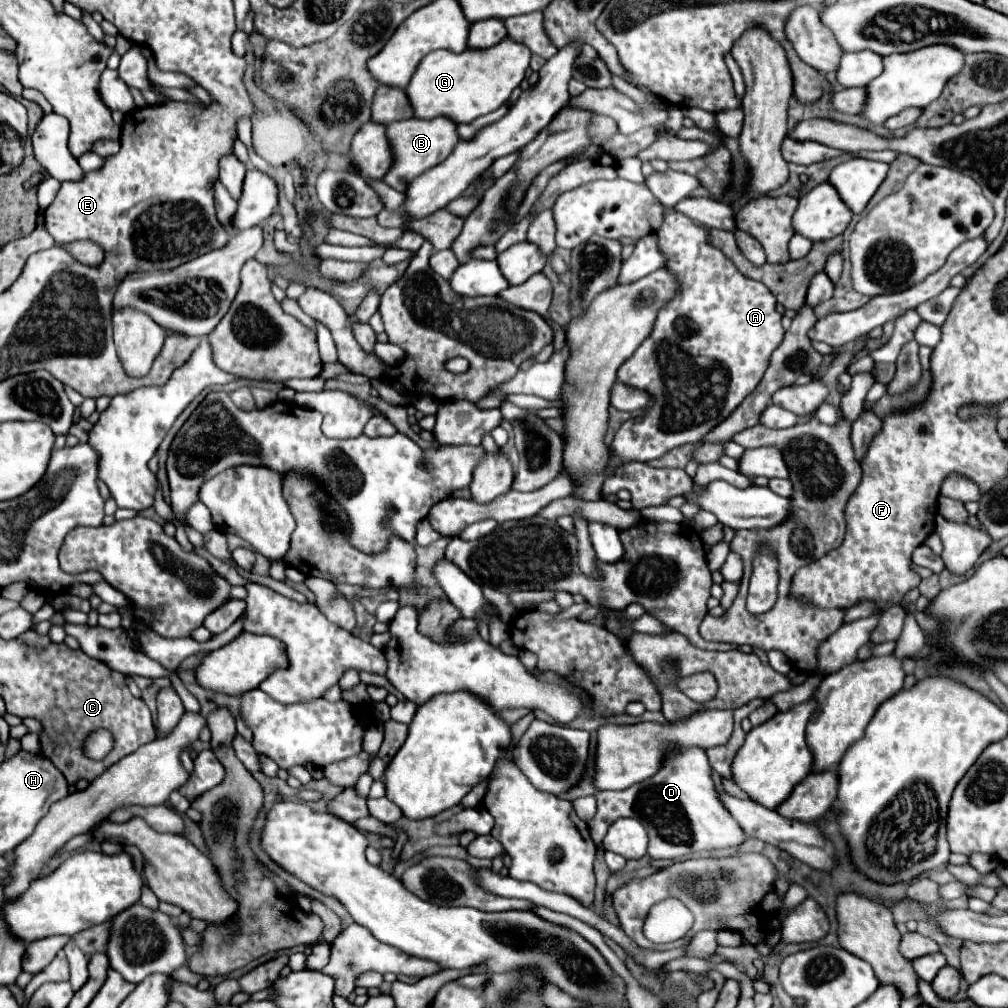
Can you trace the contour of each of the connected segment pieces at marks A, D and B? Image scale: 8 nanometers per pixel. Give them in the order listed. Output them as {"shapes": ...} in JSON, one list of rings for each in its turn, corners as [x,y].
{"shapes":[[[[664,209],[664,225],[660,225],[660,229],[656,231],[656,235],[660,235],[660,249],[664,249],[664,255],[666,255],[666,263],[664,267],[676,277],[678,281],[678,293],[676,297],[672,297],[672,301],[668,301],[668,305],[662,305],[660,307],[660,313],[654,321],[654,329],[652,333],[646,337],[646,341],[634,351],[634,355],[618,369],[618,380],[632,385],[636,389],[642,389],[646,391],[648,395],[654,397],[654,405],[646,411],[646,415],[638,415],[634,419],[628,419],[626,423],[622,423],[622,427],[618,429],[616,437],[614,437],[614,443],[612,443],[612,449],[614,449],[614,457],[610,459],[608,463],[608,475],[612,475],[616,471],[618,465],[622,463],[628,463],[628,461],[650,461],[650,459],[658,459],[662,457],[666,451],[674,449],[674,447],[680,447],[680,445],[686,445],[686,443],[698,443],[706,433],[710,433],[716,425],[720,425],[742,401],[746,395],[750,395],[756,385],[760,383],[764,371],[768,369],[770,365],[770,355],[772,351],[782,343],[784,339],[784,329],[782,329],[782,315],[776,311],[776,299],[772,297],[772,293],[768,291],[766,285],[758,283],[758,281],[752,281],[748,277],[744,277],[734,265],[732,261],[728,261],[728,257],[724,257],[724,253],[720,253],[718,249],[714,249],[710,243],[708,243],[708,233],[704,227],[696,225],[692,219],[684,217],[682,213],[676,213],[676,209]]],[[[702,749],[672,751],[660,773],[652,779],[636,783],[624,791],[600,791],[596,801],[598,811],[588,823],[596,845],[602,843],[608,827],[620,817],[634,817],[646,827],[650,837],[648,855],[652,859],[682,859],[696,851],[718,851],[738,847],[746,841],[740,825],[720,801],[708,757]]],[[[434,117],[430,121],[426,119],[408,119],[408,121],[394,121],[388,125],[388,139],[392,139],[392,149],[394,149],[394,165],[392,171],[384,177],[384,183],[394,187],[396,191],[406,191],[412,179],[440,161],[444,161],[452,149],[460,143],[460,137],[456,137],[456,121],[450,117]]]]}

